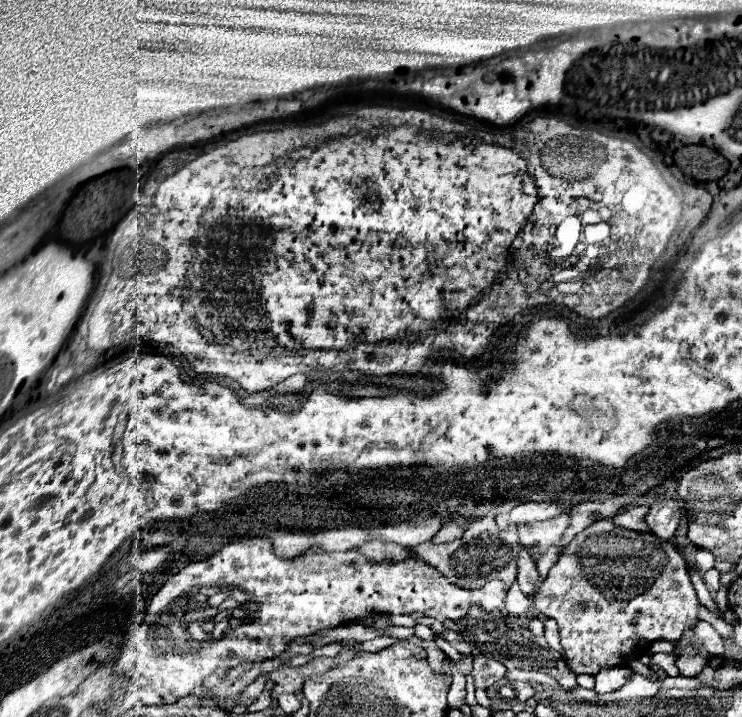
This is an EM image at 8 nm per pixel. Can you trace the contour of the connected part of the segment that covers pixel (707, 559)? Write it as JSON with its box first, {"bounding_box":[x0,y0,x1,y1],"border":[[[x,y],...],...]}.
{"bounding_box":[696,548,716,572],"border":[[[702,548],[696,552],[696,566],[698,566],[700,572],[706,572],[706,570],[714,568],[714,564],[716,564],[716,558],[710,556],[710,552],[706,552]]]}

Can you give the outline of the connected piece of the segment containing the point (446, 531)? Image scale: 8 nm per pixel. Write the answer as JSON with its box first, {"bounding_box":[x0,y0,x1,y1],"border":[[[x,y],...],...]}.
{"bounding_box":[434,522,462,542],"border":[[[450,522],[434,536],[434,542],[452,542],[452,540],[456,540],[460,536],[462,536],[462,530],[458,530],[458,526]]]}

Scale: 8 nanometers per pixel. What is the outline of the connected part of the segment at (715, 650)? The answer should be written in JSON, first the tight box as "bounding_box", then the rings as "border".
{"bounding_box":[692,622,724,656],"border":[[[698,622],[698,628],[692,630],[692,632],[694,632],[692,644],[696,648],[706,648],[714,656],[722,656],[724,654],[724,642],[722,642],[720,634],[708,622]]]}

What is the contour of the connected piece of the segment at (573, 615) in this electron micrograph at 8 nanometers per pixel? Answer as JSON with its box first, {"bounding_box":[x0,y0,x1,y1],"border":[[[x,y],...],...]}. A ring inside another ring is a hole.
{"bounding_box":[534,520,700,676],"border":[[[610,520],[594,522],[564,548],[558,564],[550,568],[546,580],[534,594],[534,606],[540,614],[558,622],[560,644],[566,650],[570,670],[590,676],[598,674],[602,668],[628,664],[642,656],[646,644],[654,640],[680,640],[688,628],[696,626],[700,610],[686,560],[678,554],[674,544],[658,540],[652,532],[618,528]]]}

